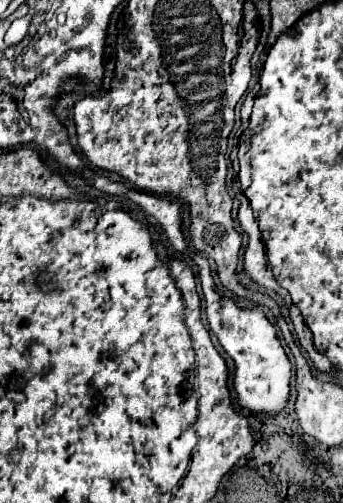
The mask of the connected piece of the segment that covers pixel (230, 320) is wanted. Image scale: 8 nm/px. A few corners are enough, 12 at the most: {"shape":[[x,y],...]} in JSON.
{"shape":[[192,259],[209,329],[236,363],[238,403],[280,413],[292,365],[262,309],[214,289]]}

